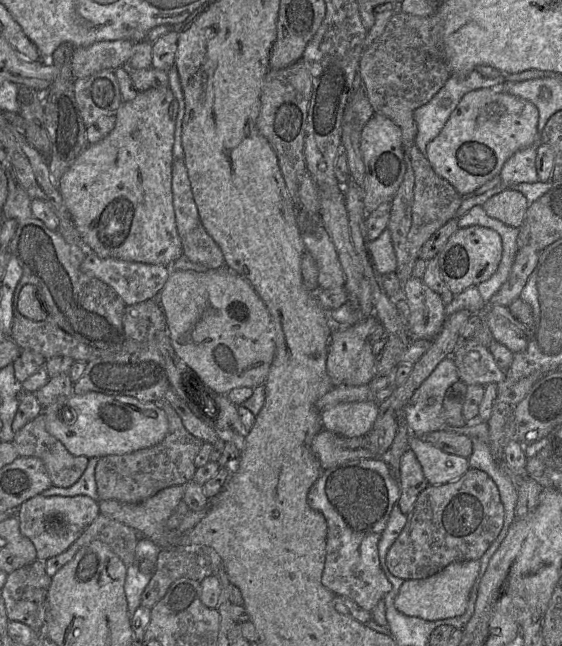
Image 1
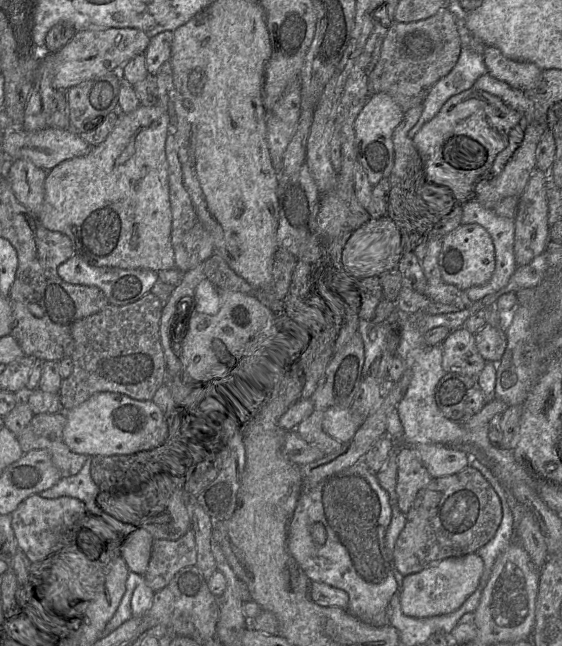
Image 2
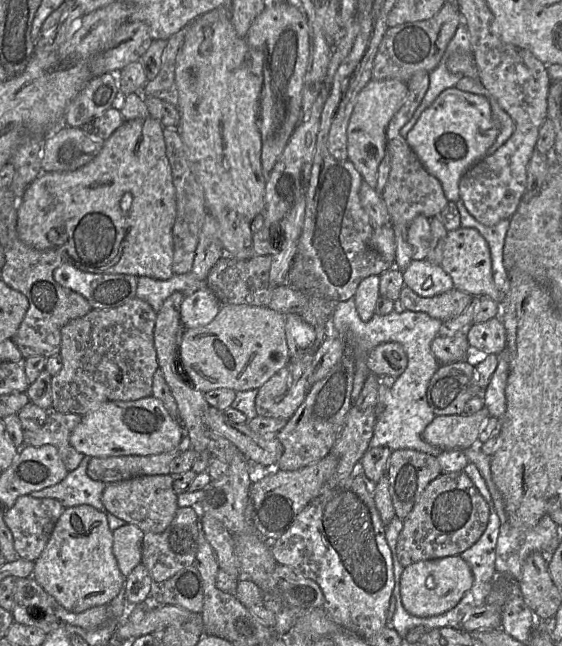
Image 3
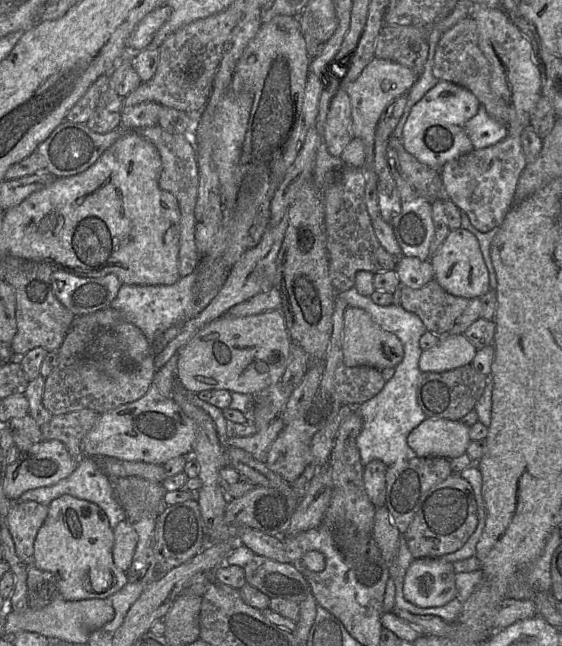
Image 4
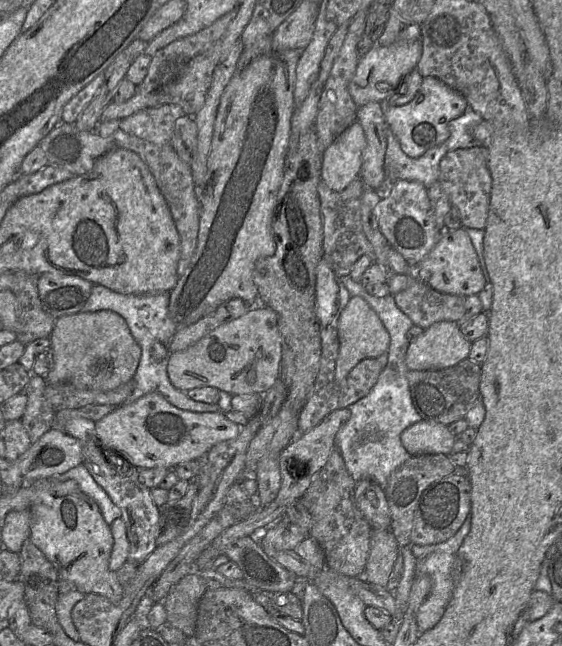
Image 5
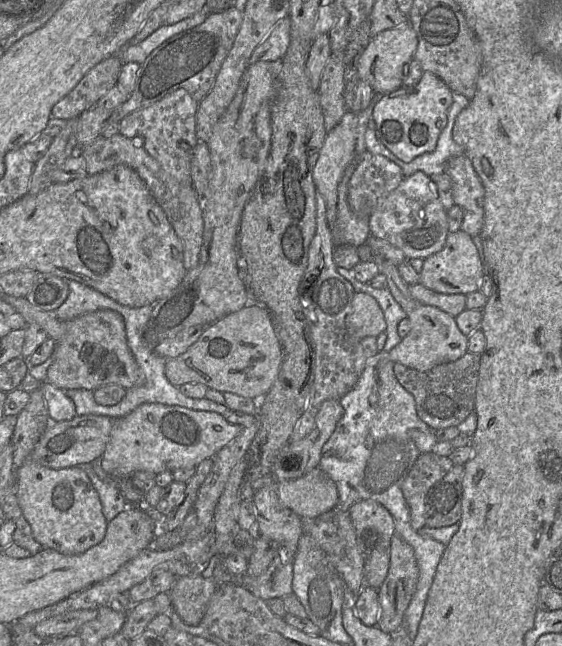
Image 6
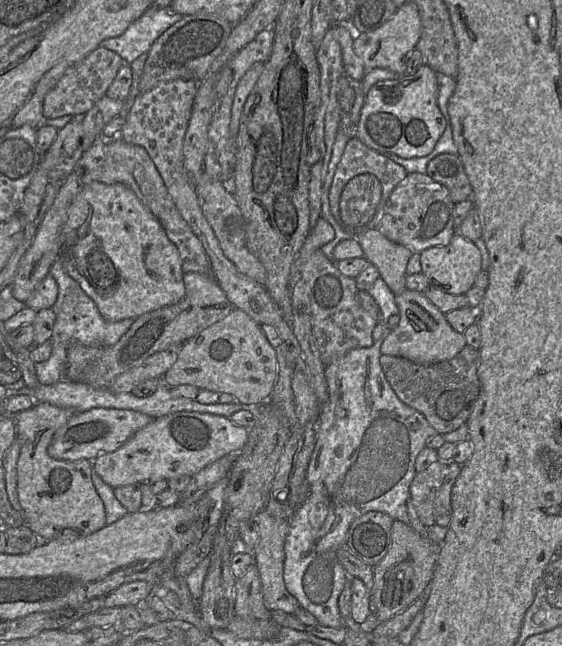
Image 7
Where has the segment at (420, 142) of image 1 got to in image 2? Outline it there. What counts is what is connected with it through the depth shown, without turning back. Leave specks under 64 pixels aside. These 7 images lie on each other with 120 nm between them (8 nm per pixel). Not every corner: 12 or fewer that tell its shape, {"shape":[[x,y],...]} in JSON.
{"shape":[[463,46],[452,70],[430,89],[419,129],[451,96],[472,88],[487,74],[481,53]]}

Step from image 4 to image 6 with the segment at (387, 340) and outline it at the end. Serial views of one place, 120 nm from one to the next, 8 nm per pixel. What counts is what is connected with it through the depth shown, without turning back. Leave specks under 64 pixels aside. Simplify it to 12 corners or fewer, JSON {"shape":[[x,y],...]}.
{"shape":[[355,292],[345,318],[352,337],[377,337],[386,321],[374,297]]}

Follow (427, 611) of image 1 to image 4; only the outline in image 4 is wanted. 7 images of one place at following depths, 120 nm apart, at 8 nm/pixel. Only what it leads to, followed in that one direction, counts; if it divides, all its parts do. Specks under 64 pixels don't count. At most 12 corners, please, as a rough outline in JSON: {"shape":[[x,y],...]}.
{"shape":[[417,558],[403,597],[420,608],[457,596],[453,563]]}

